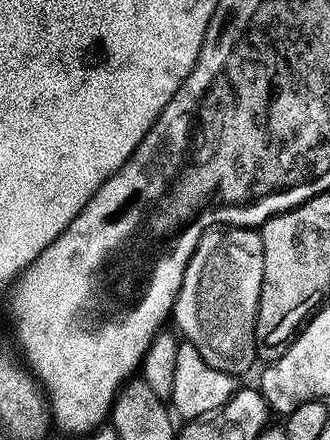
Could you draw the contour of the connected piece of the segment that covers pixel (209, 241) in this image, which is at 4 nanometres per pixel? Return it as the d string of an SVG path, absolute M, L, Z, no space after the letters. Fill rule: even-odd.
M228 226L211 228L201 235L201 241L197 243L197 248L187 262L179 294L173 303L172 323L177 323L176 331L183 337L184 343L203 354L203 362L207 362L207 366L215 366L215 370L223 370L238 378L244 377L244 372L259 360L255 322L259 310L259 290L262 286L263 238L260 231Z

